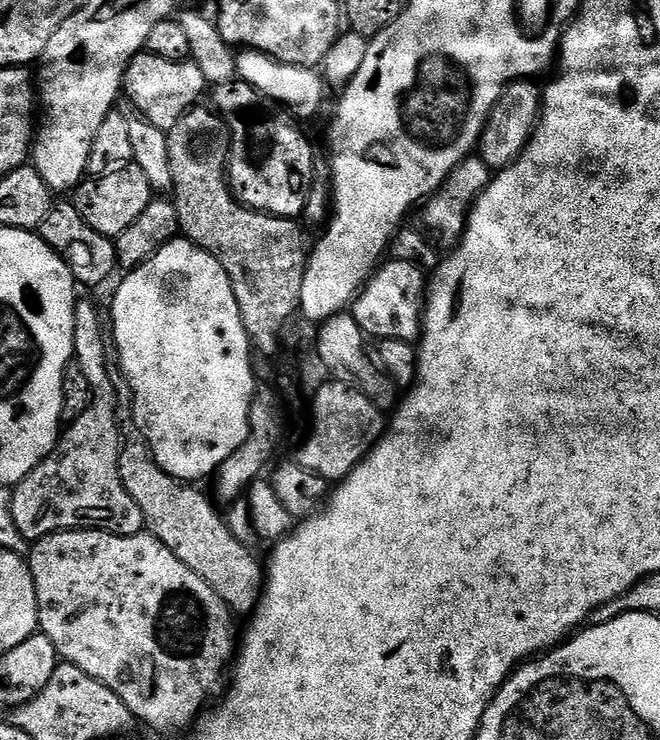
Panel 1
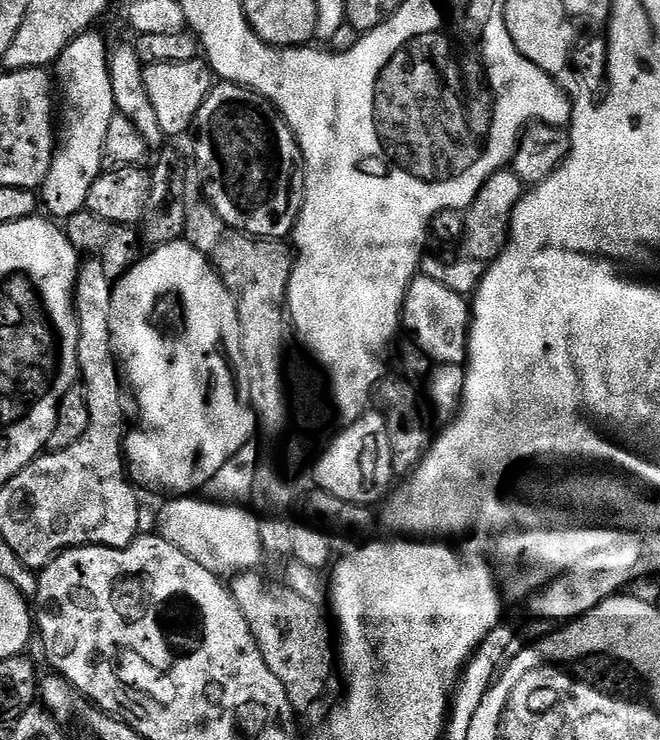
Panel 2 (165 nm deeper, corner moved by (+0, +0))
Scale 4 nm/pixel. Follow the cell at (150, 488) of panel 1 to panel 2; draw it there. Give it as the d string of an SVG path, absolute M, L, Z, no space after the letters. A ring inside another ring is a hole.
M240 574L230 584L234 602L242 610L270 674L282 682L293 713L312 712L328 692L334 672L334 644L328 641L321 609L310 606L286 586L271 588L260 574Z

